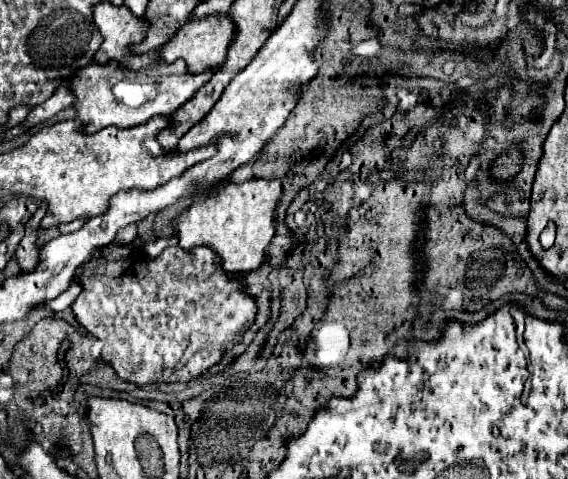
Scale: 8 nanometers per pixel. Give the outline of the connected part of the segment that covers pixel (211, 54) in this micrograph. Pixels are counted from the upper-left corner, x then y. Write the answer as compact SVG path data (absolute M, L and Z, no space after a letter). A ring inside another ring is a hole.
M206 16L202 20L188 20L166 44L162 44L156 50L156 58L160 62L174 62L174 60L182 58L186 62L188 74L196 76L202 72L210 72L212 68L216 68L218 64L224 62L230 40L232 40L232 22L226 16L224 18Z

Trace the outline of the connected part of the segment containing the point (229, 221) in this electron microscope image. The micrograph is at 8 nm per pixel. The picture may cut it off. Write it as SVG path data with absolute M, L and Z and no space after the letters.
M246 180L242 184L226 184L202 202L192 204L174 220L178 246L186 252L208 246L218 254L220 268L228 274L256 270L264 262L266 248L274 236L274 208L282 192L280 180Z

